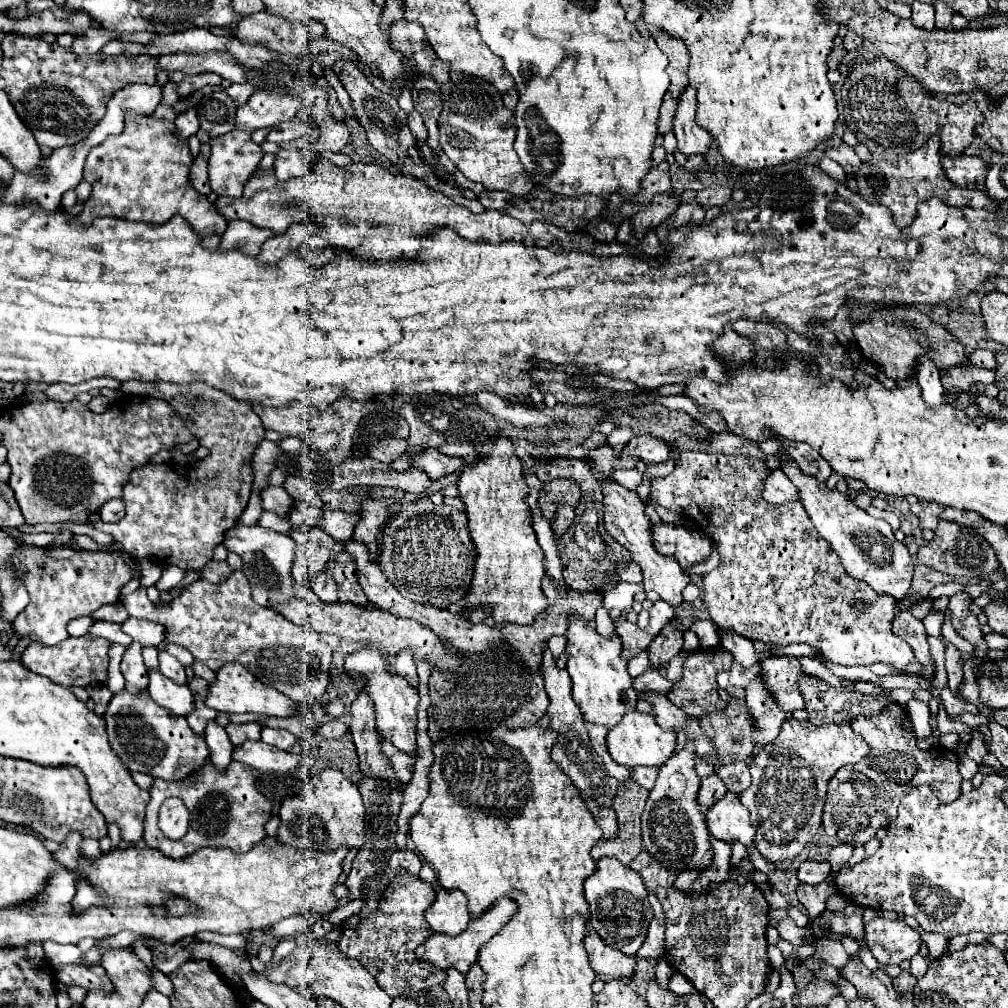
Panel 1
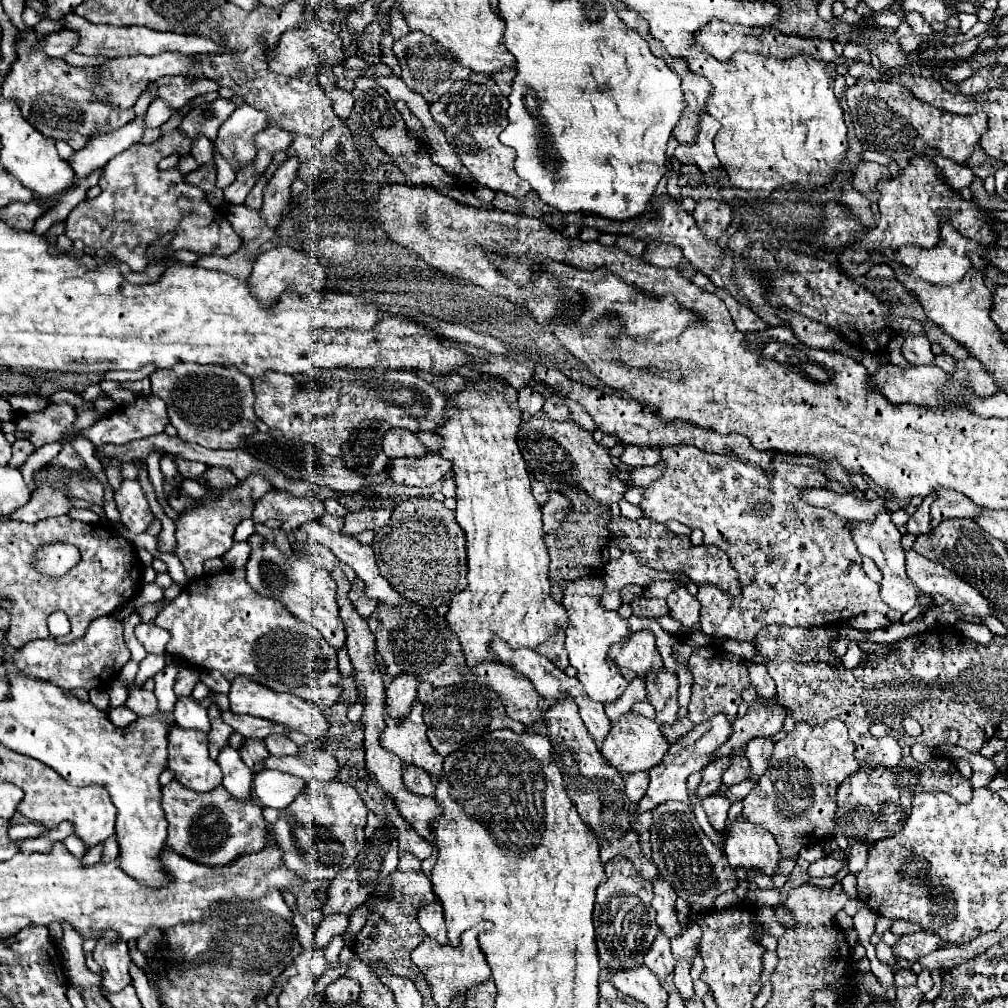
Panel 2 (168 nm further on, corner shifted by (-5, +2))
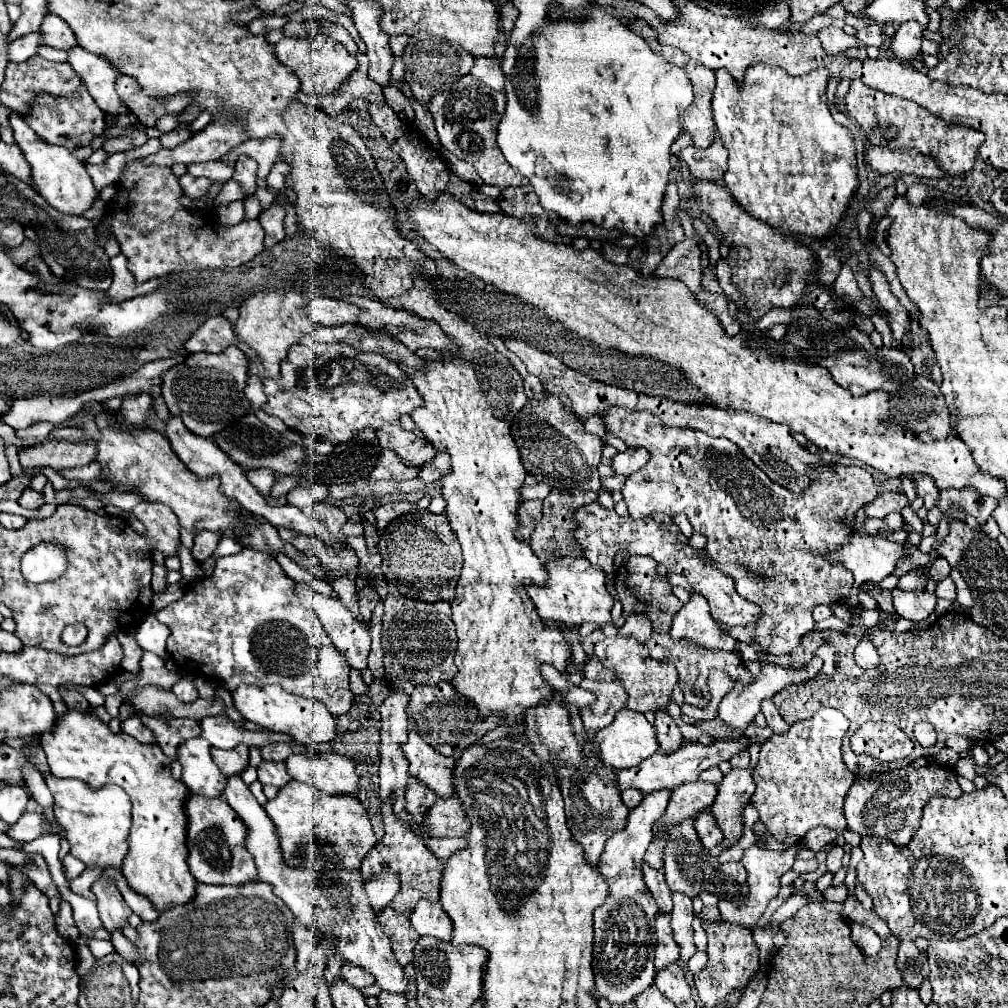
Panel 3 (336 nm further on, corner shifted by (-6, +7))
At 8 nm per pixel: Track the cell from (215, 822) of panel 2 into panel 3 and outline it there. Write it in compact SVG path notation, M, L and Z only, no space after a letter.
M192 794L186 802L188 816L188 864L198 882L204 884L234 884L258 882L254 856L246 850L246 828L222 798L202 798Z

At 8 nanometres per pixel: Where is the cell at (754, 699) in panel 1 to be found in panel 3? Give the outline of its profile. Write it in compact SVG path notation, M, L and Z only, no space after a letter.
M750 768L730 770L718 786L718 796L710 806L710 812L724 834L722 844L726 848L730 848L742 838L742 828L744 828L742 812L744 806L750 802L754 790L756 786Z

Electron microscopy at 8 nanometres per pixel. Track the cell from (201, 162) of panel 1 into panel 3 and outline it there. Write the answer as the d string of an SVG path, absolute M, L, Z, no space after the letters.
M184 174L184 176L180 178L180 186L182 186L182 192L184 192L188 198L196 200L196 198L202 198L202 196L208 192L210 182L206 182L206 178L194 178L194 176L190 176L190 174Z

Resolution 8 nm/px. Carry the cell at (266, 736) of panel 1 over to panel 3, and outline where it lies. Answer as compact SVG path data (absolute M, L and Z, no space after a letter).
M268 746L262 750L262 760L270 762L284 762L290 756L290 746Z

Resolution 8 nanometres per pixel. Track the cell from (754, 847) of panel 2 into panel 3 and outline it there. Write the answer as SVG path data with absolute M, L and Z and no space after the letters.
M756 844L744 852L742 864L748 870L748 886L752 900L772 900L778 896L780 878L796 860L796 848L784 852L772 852L758 848Z

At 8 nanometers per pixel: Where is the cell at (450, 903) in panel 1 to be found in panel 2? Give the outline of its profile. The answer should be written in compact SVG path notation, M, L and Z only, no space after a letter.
M439 901L431 903L431 905L425 905L421 911L419 911L419 925L423 927L423 931L437 939L439 943L449 943L447 941L447 927L445 927L445 915L443 915L443 905Z

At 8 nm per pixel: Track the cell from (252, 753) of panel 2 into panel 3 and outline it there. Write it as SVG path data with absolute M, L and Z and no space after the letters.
M262 762L258 766L258 780L262 784L272 784L280 788L280 786L286 786L292 780L292 776L286 772L284 762Z

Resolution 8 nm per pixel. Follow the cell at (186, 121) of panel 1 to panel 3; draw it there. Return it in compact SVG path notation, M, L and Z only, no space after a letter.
M212 160L212 162L200 162L200 164L190 164L188 166L188 174L192 176L204 176L208 178L212 184L224 184L232 178L234 168L222 164L220 160Z

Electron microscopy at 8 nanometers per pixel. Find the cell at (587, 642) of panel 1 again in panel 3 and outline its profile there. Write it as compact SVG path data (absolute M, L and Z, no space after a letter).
M564 556L564 558L558 558L554 562L548 562L544 566L548 570L548 580L544 584L534 584L532 580L524 580L522 584L526 586L526 592L532 598L532 602L536 606L536 612L540 614L540 618L558 620L558 622L566 624L566 628L562 632L564 632L564 638L570 644L572 662L584 666L586 660L588 660L588 656L582 650L580 632L578 632L576 624L582 624L582 622L610 624L610 620L612 620L610 610L614 606L614 598L608 594L608 590L604 586L606 574L604 574L602 568L590 564L584 558L566 558Z

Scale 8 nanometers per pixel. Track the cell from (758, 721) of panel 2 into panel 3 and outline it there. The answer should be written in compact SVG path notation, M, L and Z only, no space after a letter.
M736 740L736 742L714 742L712 746L702 746L702 744L690 744L686 742L678 752L674 754L654 754L650 758L646 758L646 762L630 768L630 770L618 770L616 776L616 786L618 790L626 790L626 788L636 788L644 794L656 792L656 790L672 790L680 784L686 782L696 782L700 778L700 772L718 766L724 760L730 760L734 754L738 754L740 750L748 748L748 740Z

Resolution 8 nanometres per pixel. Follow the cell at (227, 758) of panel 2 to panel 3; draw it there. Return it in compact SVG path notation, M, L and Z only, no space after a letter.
M234 776L234 778L228 778L228 786L224 790L224 800L234 808L234 812L240 816L240 820L244 822L248 834L246 834L246 848L248 852L256 858L256 866L258 866L258 878L262 882L268 882L272 884L274 888L274 894L278 898L284 900L284 904L292 910L292 914L308 928L316 928L320 932L320 936L330 936L334 938L336 942L336 950L344 956L344 960L348 960L350 964L356 964L356 966L362 966L364 970L368 970L374 978L376 978L376 984L382 988L382 990L388 990L388 992L396 992L396 994L402 994L406 992L408 988L408 980L402 972L402 966L396 962L394 954L392 954L392 948L390 948L390 940L386 938L386 934L382 932L380 928L380 922L368 902L368 896L364 892L364 878L358 870L328 870L328 872L316 872L316 870L302 870L302 868L294 868L294 866L288 866L282 858L282 848L280 848L280 840L278 840L278 834L276 834L276 826L274 822L270 820L270 816L264 812L264 808L256 802L256 798L252 796L252 792L248 790L248 786L242 782L240 776Z

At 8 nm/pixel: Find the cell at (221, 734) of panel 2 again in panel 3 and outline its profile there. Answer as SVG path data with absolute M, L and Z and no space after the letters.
M238 746L238 750L212 748L212 760L226 778L238 776L248 768L248 748L246 746Z

